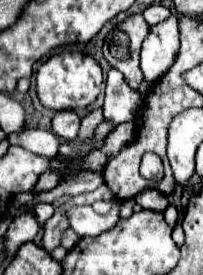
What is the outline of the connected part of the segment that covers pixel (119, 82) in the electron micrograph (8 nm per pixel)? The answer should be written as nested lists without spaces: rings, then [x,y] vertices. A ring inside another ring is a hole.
[[[110,70],[106,76],[106,96],[104,96],[104,116],[106,122],[100,124],[98,136],[106,136],[114,126],[122,122],[134,122],[134,114],[140,104],[140,94],[134,92],[126,82],[124,76],[118,70]]]

